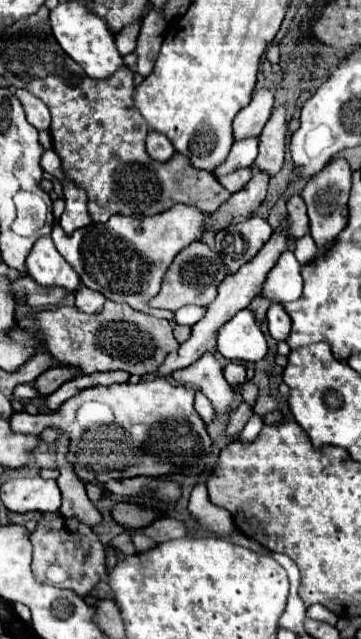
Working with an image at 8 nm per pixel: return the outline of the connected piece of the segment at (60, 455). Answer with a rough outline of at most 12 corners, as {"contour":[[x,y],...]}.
{"contour":[[70,437],[56,441],[60,515],[94,527],[102,521],[68,461]]}

